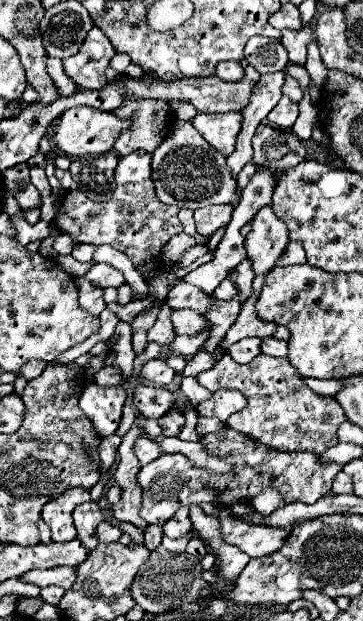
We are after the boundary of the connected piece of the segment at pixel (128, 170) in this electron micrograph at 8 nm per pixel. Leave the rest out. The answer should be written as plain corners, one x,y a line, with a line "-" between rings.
132,152
120,158
116,166
116,184
112,198
106,202
92,201
80,190
66,192
54,224
78,244
108,244
124,252
134,266
160,260
162,246
174,234
182,232
182,224
178,220
178,208
166,206
156,198
150,178
150,154

